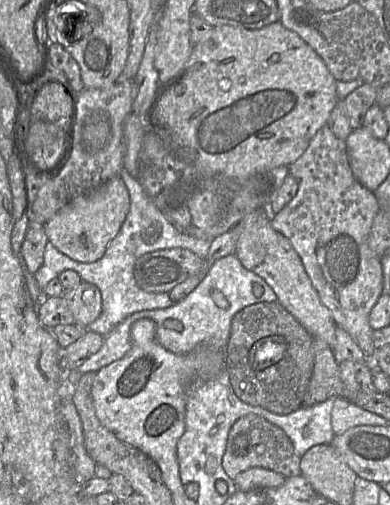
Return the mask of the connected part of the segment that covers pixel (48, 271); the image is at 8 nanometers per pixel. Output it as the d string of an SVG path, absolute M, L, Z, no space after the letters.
M125 168L121 170L120 177L129 193L130 208L120 231L110 241L104 255L95 262L82 263L61 253L48 241L45 246L43 263L34 273L38 286L42 290L49 281L54 278L58 279L60 273L65 270L73 270L79 274L81 281L95 285L101 292L102 311L87 329L103 336L135 312L163 309L173 305L168 293L151 293L138 287L133 277L133 266L138 258L157 250L180 247L204 259L211 242L211 240L194 238L170 223L145 194L137 179L131 176Z

